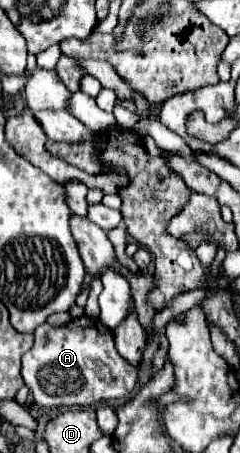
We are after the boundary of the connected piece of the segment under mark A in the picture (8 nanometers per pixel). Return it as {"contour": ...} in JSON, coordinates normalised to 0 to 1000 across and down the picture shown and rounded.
{"contour":[[[342,698],[275,720],[208,720],[183,711],[142,728],[142,746],[133,773],[92,786],[92,834],[158,896],[383,896],[550,865],[575,834],[575,812],[533,808],[525,834],[533,799],[492,781],[467,728],[425,720],[408,702]]]}

